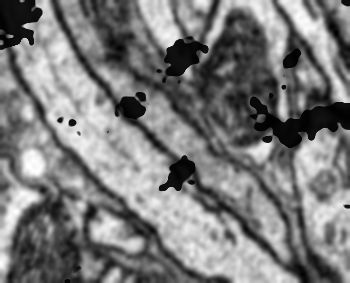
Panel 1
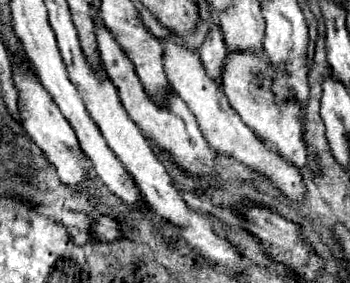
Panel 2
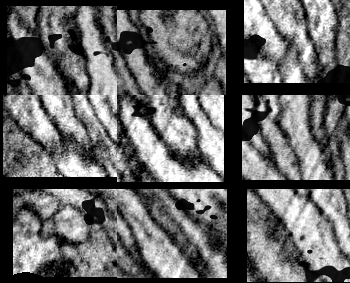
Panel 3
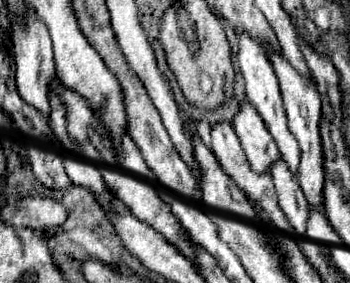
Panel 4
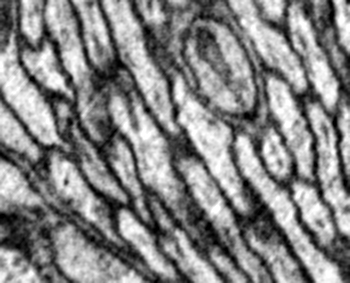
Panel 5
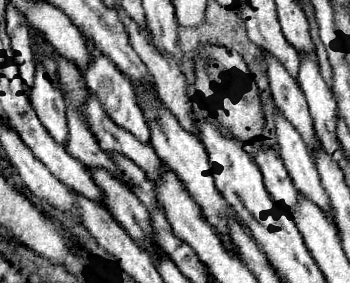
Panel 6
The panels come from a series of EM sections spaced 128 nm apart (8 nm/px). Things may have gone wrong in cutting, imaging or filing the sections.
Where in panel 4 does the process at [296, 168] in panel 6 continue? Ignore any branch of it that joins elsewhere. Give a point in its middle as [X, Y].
[262, 87]

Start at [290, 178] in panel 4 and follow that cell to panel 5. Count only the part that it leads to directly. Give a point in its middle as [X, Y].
[313, 213]

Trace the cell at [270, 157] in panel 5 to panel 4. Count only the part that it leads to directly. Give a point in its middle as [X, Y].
[260, 150]

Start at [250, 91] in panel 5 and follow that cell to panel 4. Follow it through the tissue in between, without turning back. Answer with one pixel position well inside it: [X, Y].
[197, 48]

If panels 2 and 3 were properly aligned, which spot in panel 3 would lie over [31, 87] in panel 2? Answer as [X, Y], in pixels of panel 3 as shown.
[31, 86]

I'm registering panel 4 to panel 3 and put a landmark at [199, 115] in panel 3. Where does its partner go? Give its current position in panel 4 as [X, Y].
[203, 140]

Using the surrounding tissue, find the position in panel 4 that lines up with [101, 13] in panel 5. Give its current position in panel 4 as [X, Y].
[98, 25]

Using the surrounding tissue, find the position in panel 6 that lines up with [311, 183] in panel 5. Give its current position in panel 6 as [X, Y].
[295, 175]

